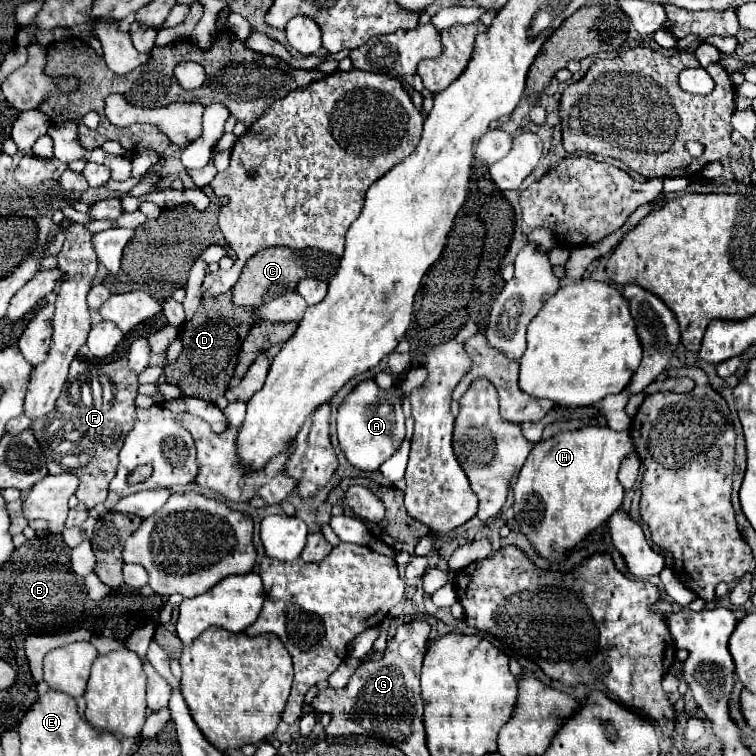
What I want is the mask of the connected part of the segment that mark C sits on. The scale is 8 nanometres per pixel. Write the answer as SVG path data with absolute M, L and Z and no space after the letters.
M271 247L259 251L249 259L239 281L233 287L233 301L235 305L261 305L287 291L295 291L297 283L305 277L321 275L323 281L329 281L337 273L337 267L339 267L337 255L329 257L329 253L301 253L289 247Z

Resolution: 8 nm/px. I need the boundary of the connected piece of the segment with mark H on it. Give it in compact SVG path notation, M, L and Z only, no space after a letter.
M595 425L535 443L513 485L513 509L521 533L529 539L539 557L549 563L565 561L577 543L619 509L623 487L617 479L617 471L633 449L627 431L617 433L609 427Z

